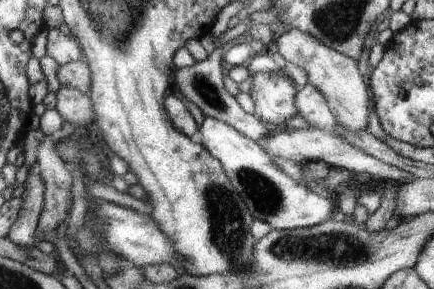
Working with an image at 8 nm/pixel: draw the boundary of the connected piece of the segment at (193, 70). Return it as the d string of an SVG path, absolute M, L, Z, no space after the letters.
M221 48L219 52L212 52L205 60L195 61L191 66L177 67L175 72L175 93L186 103L193 102L196 104L203 116L226 122L229 126L235 127L246 135L247 138L259 143L259 140L269 136L272 127L257 115L247 113L237 103L235 97L225 89L223 85L224 75L221 69L221 56L223 55L223 48Z

